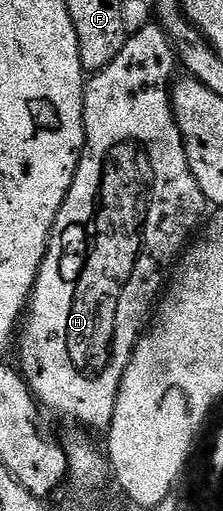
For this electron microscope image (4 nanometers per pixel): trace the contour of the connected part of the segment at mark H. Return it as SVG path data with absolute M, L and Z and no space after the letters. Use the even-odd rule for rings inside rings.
M149 24L137 34L129 34L122 52L118 52L118 56L114 56L114 60L110 60L106 68L102 68L97 74L87 79L84 87L84 150L80 153L80 163L74 176L74 184L70 184L70 192L54 220L46 256L40 265L36 283L32 289L32 297L28 299L28 308L18 330L18 350L20 346L18 369L32 389L37 403L45 411L46 409L53 410L54 413L77 422L80 428L87 428L89 431L104 432L112 425L114 404L118 400L118 388L130 364L130 356L136 347L136 340L145 329L146 319L154 303L165 289L170 271L177 265L190 239L201 229L206 218L206 213L204 214L206 199L202 188L198 188L198 180L194 180L194 172L190 172L190 160L186 156L184 137L176 126L176 117L172 111L172 88L174 79L177 77L176 66L178 70L178 55L168 34L159 24Z

